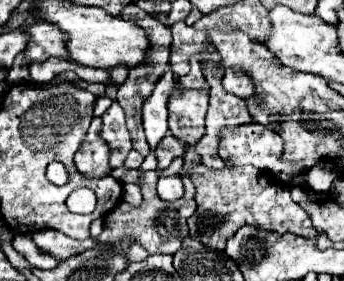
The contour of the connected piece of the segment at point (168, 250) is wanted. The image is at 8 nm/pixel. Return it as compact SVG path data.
M183 176L185 184L185 194L177 202L169 202L161 206L161 202L155 198L151 190L141 190L143 192L143 204L133 207L122 201L107 216L106 220L111 224L109 228L103 228L103 232L97 236L97 242L119 242L123 238L129 238L133 242L139 242L143 248L149 250L149 254L175 254L181 248L181 242L185 240L187 232L187 218L195 212L195 200L193 200L193 182L191 178Z

